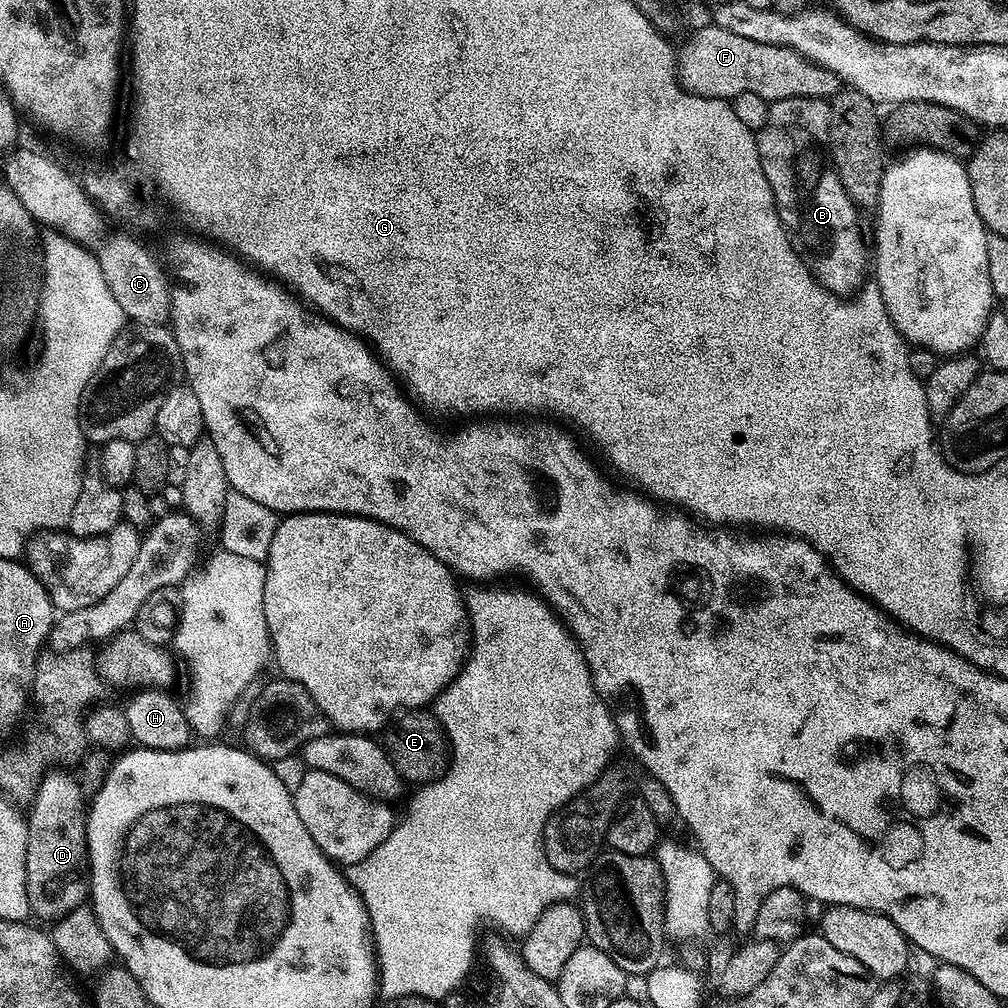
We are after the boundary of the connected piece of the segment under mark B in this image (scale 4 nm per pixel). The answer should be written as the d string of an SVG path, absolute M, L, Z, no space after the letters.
M786 98L771 101L770 118L764 131L756 136L758 154L766 182L770 182L776 199L776 209L784 223L786 234L802 262L812 271L823 288L844 298L855 293L865 283L864 271L870 268L870 248L864 245L864 232L860 229L860 216L852 199L846 194L835 171L820 172L820 151L828 142L828 123L832 109L828 100L818 98Z

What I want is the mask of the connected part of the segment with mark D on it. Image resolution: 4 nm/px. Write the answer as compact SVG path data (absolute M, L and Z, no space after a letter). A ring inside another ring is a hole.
M64 770L44 773L35 796L30 801L26 819L26 892L35 919L55 922L90 896L88 863L88 808L77 777Z

